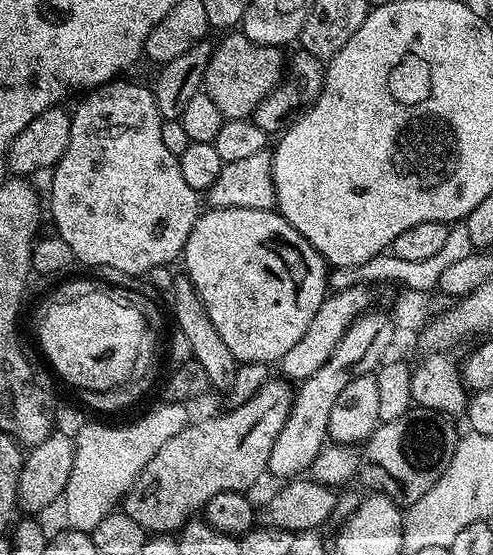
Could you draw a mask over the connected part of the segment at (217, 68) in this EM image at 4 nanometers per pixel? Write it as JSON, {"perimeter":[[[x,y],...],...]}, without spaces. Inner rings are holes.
{"perimeter":[[[240,31],[225,34],[222,42],[214,45],[214,53],[206,68],[204,92],[220,107],[223,118],[253,118],[256,107],[278,86],[284,76],[284,53],[279,46],[252,43]]]}

